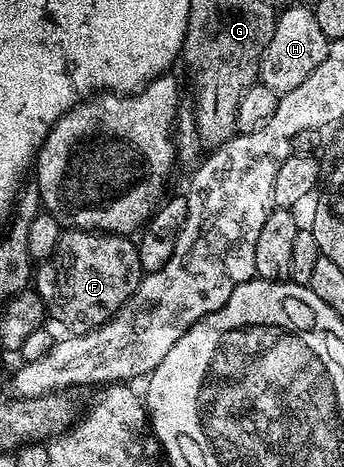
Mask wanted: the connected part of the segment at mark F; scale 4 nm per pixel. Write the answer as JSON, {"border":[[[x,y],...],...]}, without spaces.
{"border":[[[67,229],[60,234],[55,252],[38,264],[33,275],[33,287],[42,297],[47,314],[52,320],[55,318],[61,326],[68,327],[66,330],[72,335],[84,335],[110,321],[131,300],[144,274],[134,238]]]}

